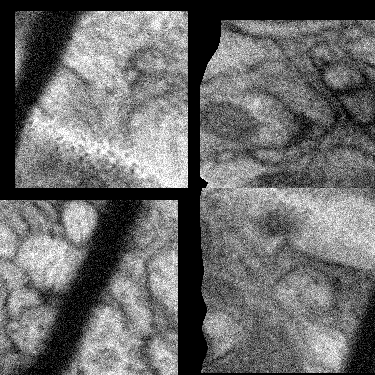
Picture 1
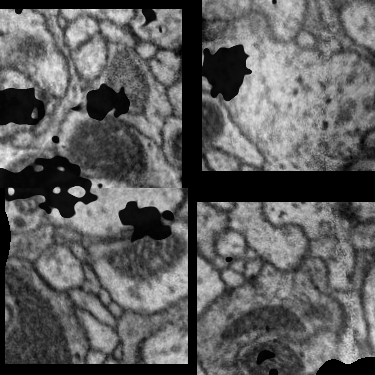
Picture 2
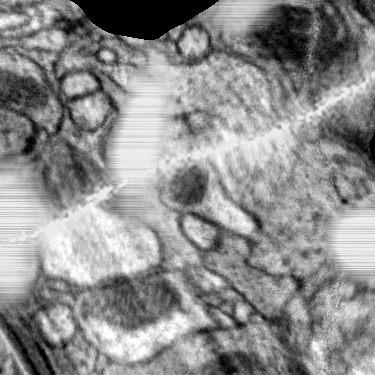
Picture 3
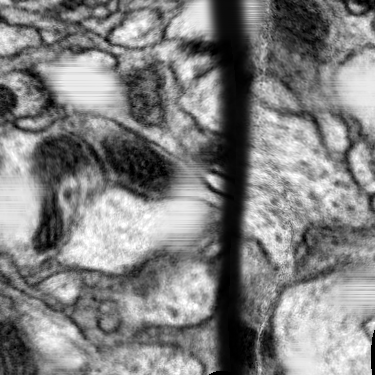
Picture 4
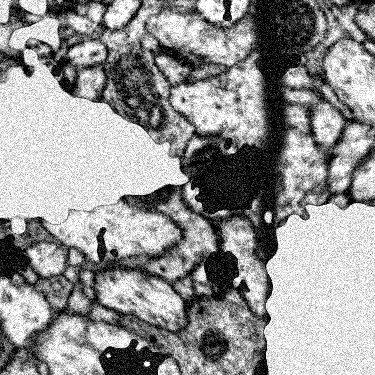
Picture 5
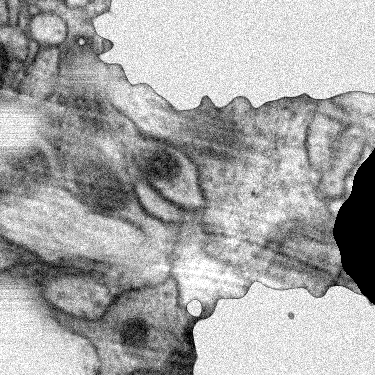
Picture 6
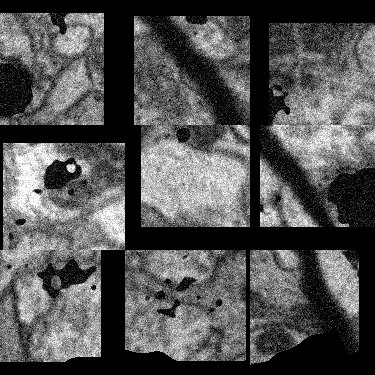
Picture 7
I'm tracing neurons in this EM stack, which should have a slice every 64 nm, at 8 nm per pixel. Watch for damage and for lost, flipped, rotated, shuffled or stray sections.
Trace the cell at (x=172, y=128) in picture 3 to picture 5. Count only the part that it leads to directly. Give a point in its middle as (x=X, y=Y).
(x=175, y=69)

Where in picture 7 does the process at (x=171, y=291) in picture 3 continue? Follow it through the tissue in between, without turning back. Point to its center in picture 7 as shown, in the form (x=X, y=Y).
(x=184, y=267)

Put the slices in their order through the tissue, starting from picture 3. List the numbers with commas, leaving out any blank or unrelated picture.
3, 2, 1, 4, 5, 6, 7

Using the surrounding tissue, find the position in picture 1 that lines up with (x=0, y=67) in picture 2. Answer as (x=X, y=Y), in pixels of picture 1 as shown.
(x=242, y=91)

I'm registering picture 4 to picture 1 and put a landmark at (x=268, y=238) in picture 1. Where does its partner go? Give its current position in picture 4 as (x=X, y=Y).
(x=33, y=256)

